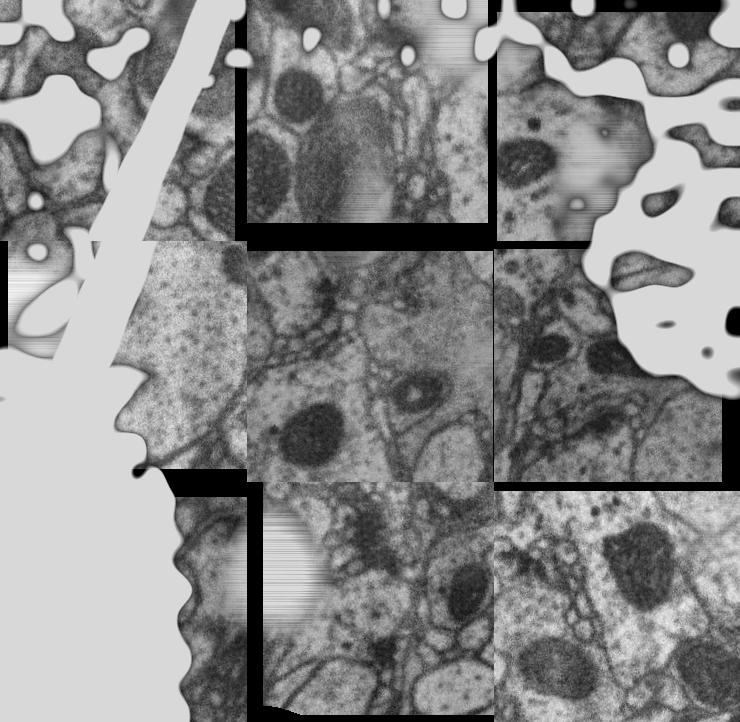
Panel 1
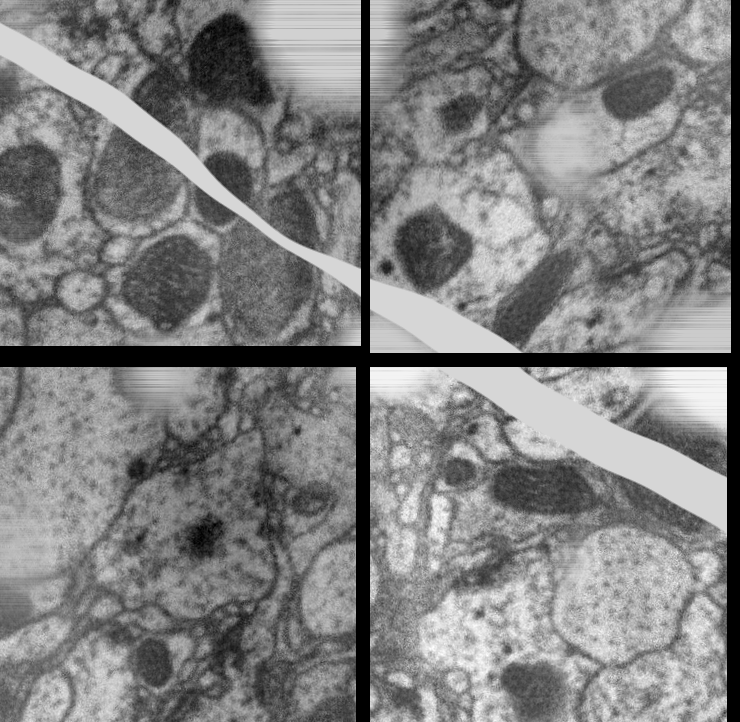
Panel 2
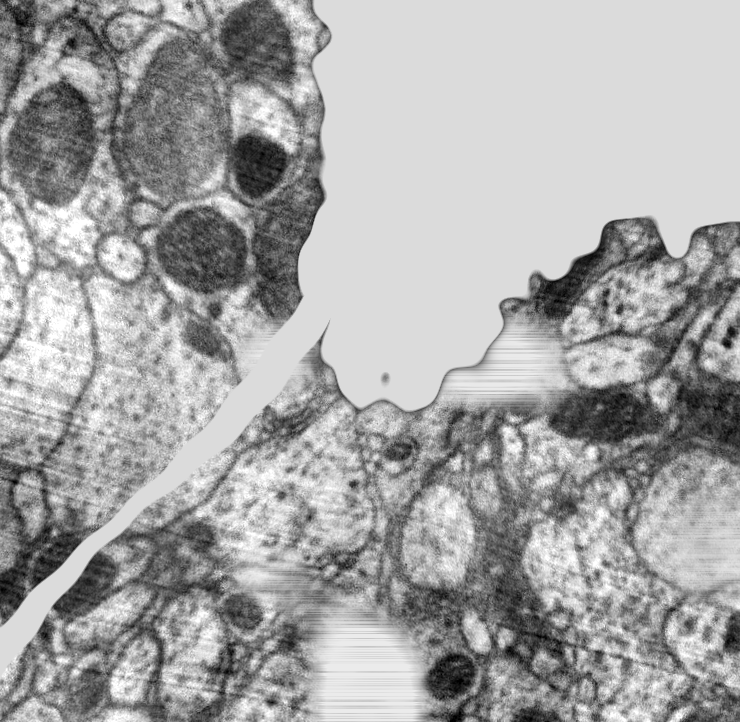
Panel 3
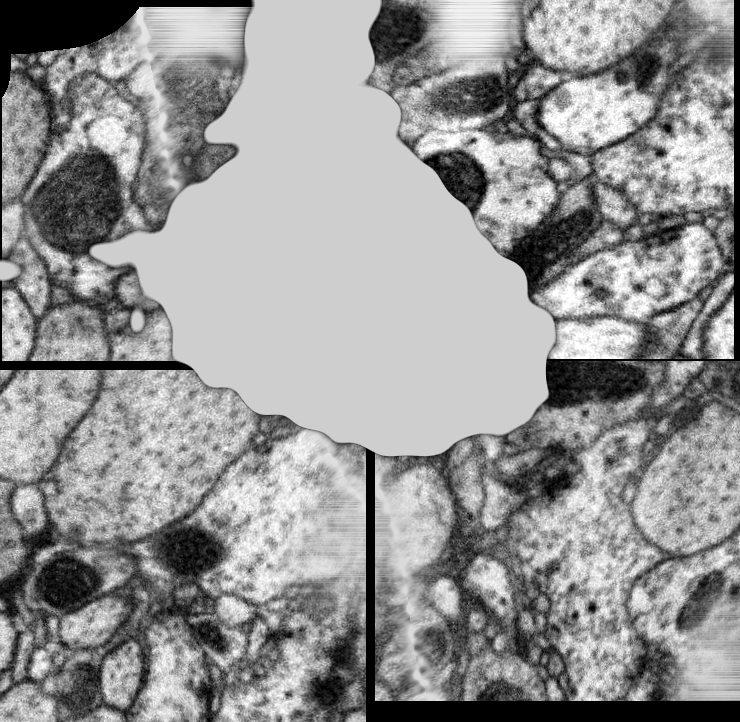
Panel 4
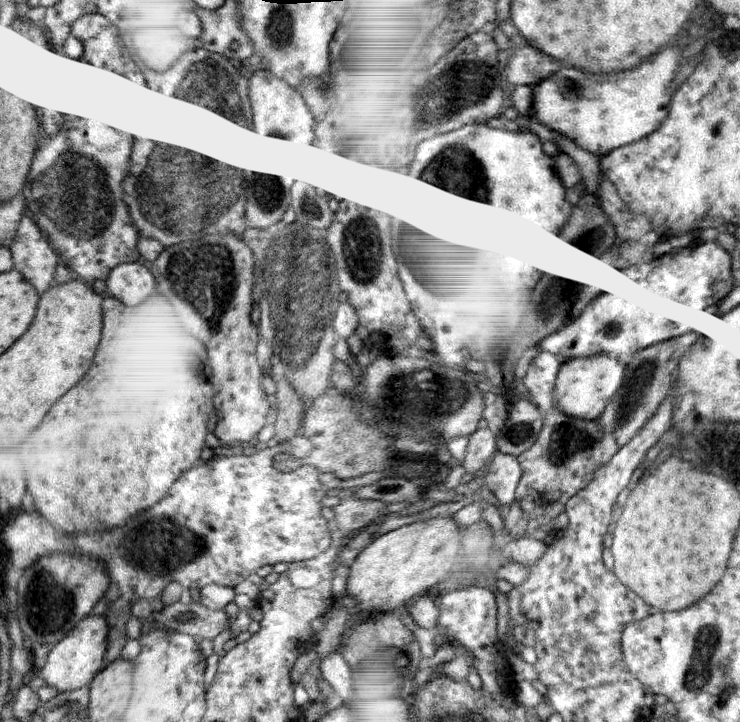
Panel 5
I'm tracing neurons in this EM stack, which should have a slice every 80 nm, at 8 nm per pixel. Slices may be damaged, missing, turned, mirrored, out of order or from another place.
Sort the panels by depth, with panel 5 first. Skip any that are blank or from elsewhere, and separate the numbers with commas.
5, 4, 3, 2, 1

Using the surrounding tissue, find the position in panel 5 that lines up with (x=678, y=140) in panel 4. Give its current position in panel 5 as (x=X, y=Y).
(x=696, y=142)

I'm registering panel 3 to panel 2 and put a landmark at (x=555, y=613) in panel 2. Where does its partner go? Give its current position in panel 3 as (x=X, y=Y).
(x=635, y=543)

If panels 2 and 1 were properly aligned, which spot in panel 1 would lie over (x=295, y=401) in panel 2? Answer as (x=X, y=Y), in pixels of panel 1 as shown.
(x=398, y=302)

